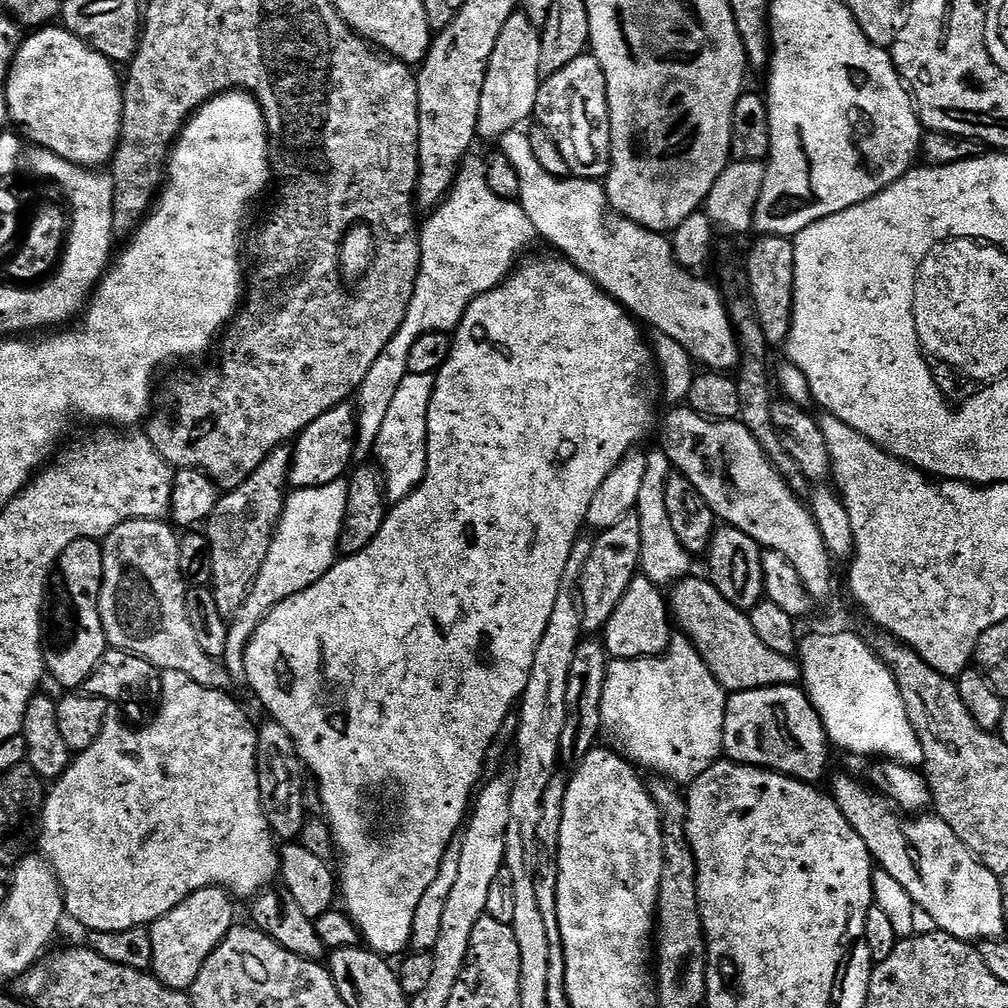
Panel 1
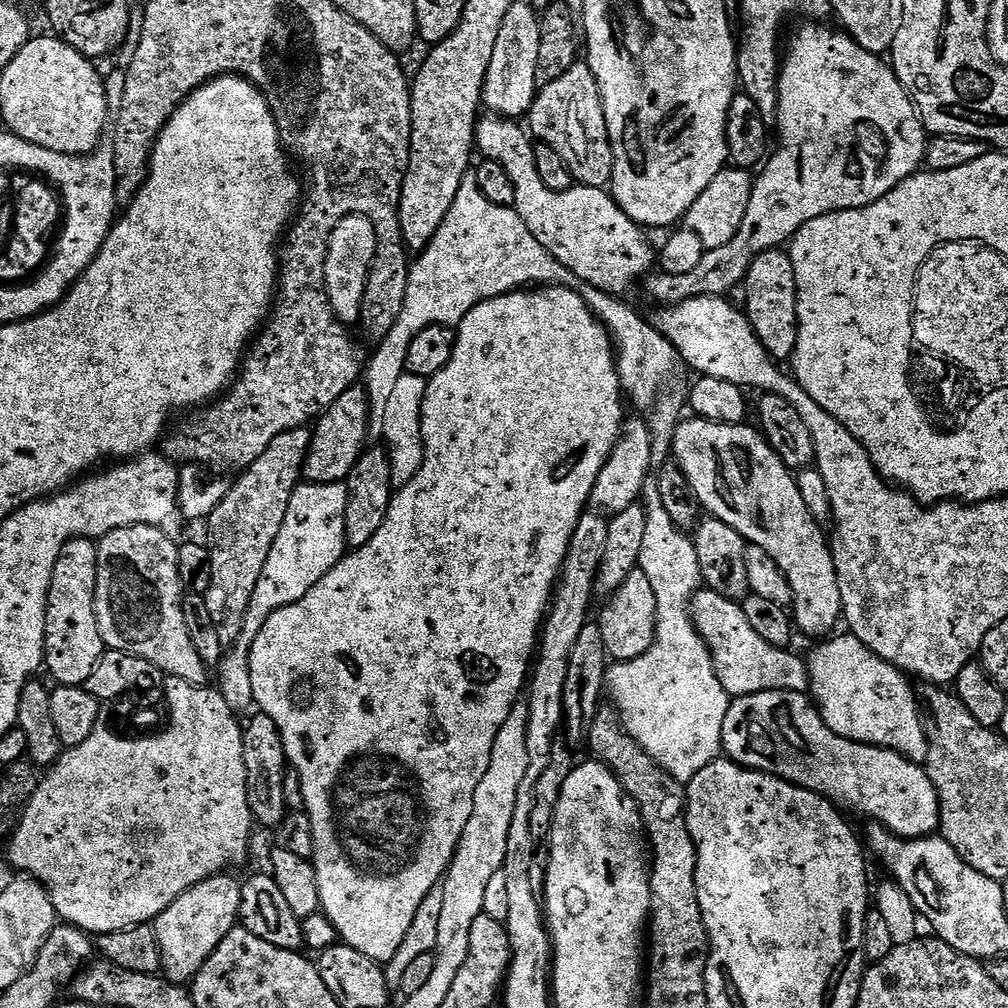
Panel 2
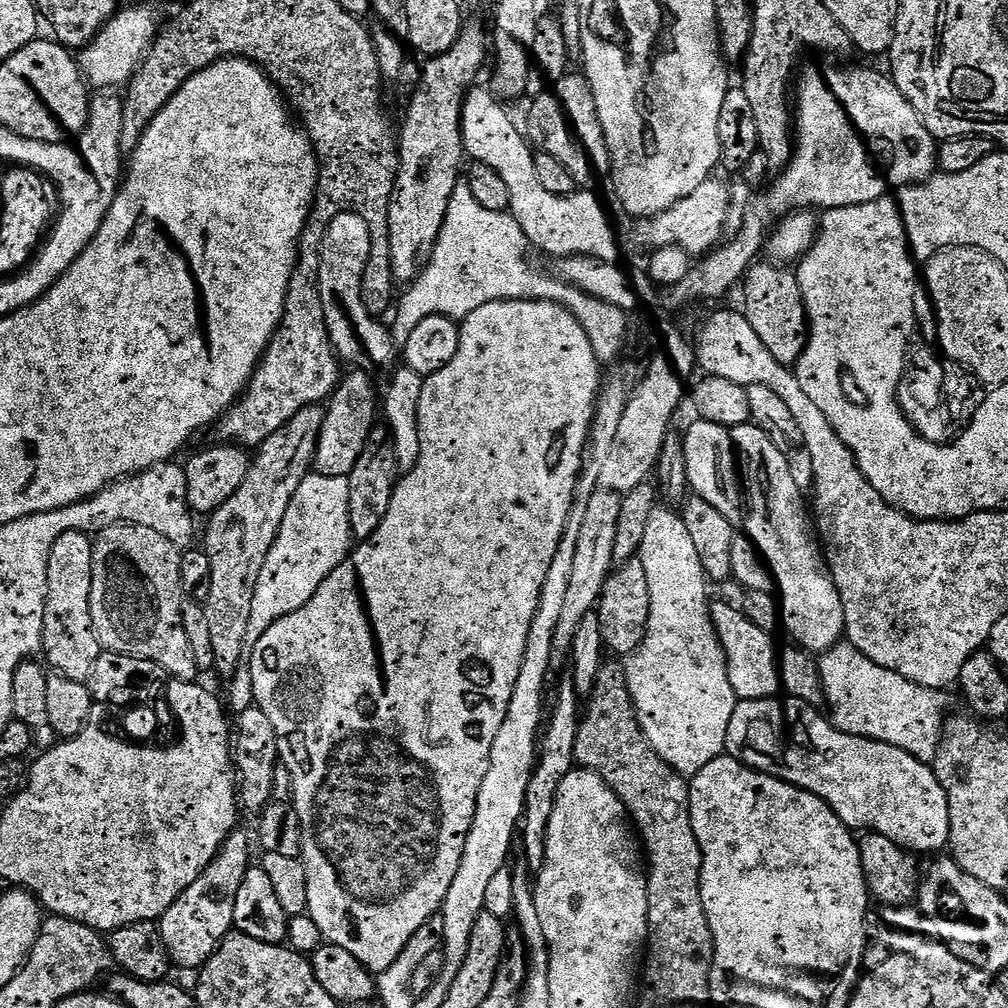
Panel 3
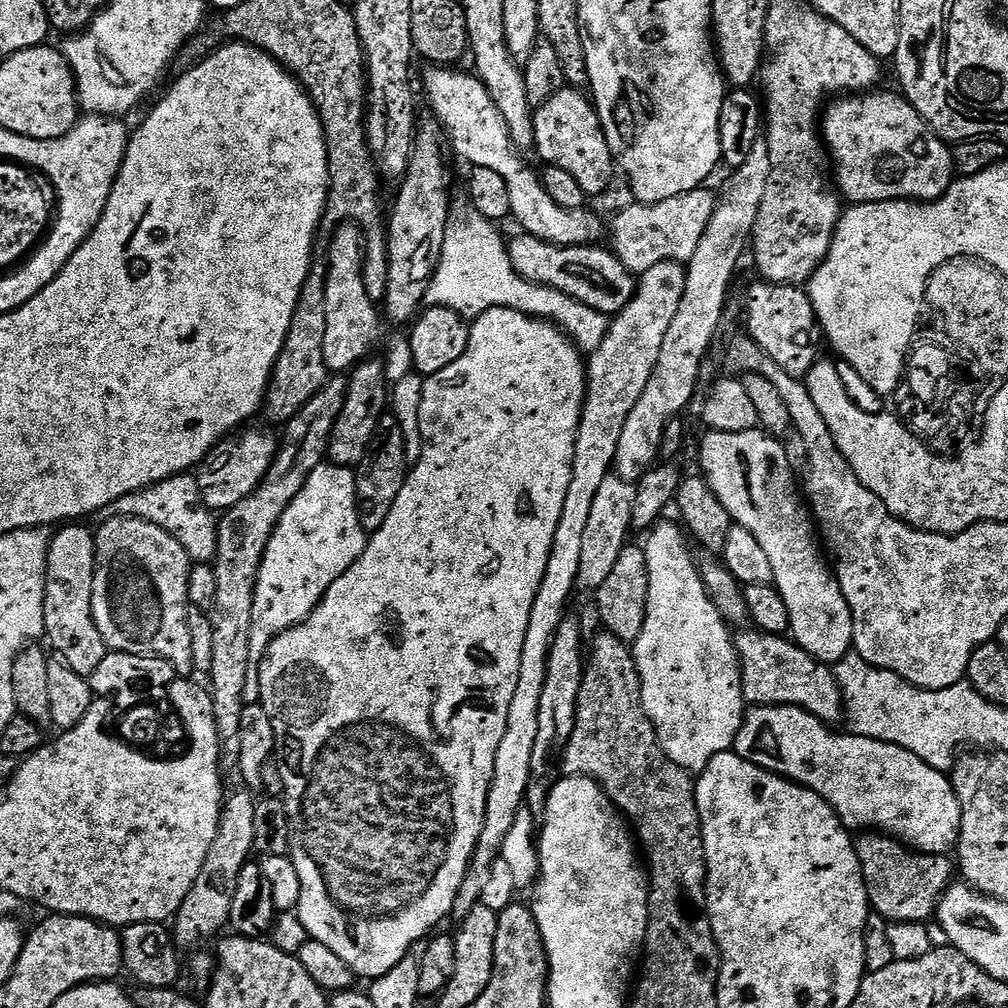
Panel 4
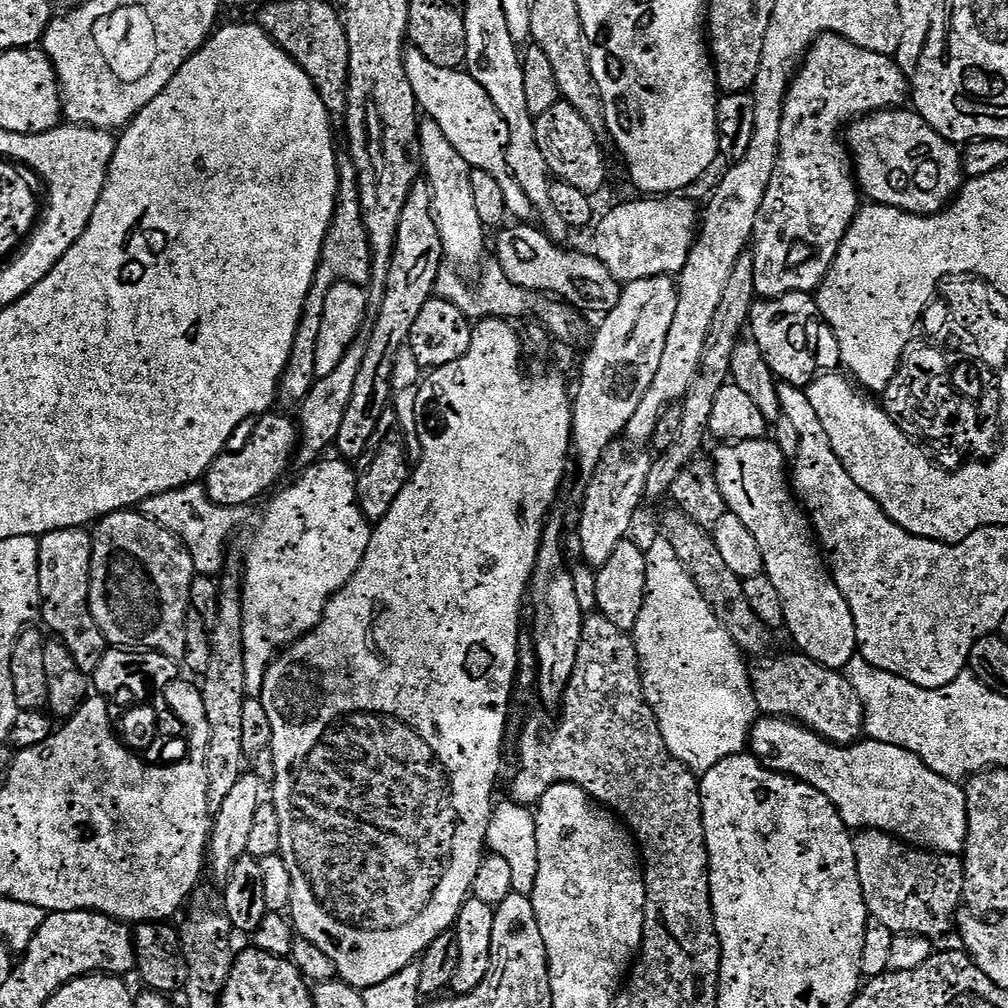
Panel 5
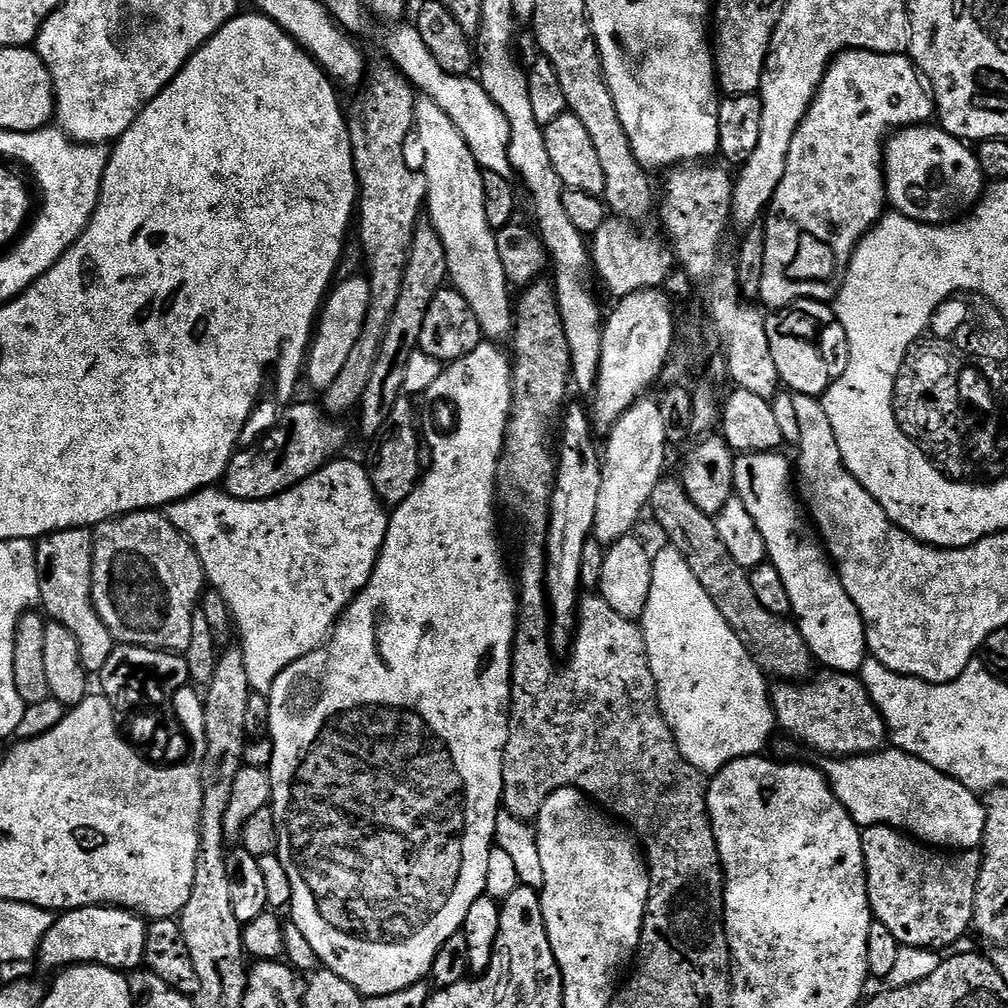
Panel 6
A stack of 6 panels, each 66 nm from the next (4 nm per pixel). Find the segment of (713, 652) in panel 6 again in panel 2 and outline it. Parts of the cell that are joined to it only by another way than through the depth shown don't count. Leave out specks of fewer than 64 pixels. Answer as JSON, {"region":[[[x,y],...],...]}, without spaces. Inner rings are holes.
{"region":[[[649,478],[644,484],[642,503],[648,513],[638,566],[650,581],[654,598],[658,602],[656,641],[650,646],[650,650],[646,650],[646,654],[633,660],[613,663],[609,667],[606,692],[609,697],[612,695],[611,703],[621,723],[636,739],[638,746],[642,746],[642,750],[650,754],[650,758],[654,758],[654,762],[658,762],[658,766],[662,766],[673,778],[687,782],[721,755],[723,722],[726,719],[730,697],[722,682],[718,680],[710,650],[692,621],[692,599],[702,588],[695,539],[685,529],[674,526],[674,518],[670,518],[666,506],[662,506],[660,487],[656,485],[655,479]]]}

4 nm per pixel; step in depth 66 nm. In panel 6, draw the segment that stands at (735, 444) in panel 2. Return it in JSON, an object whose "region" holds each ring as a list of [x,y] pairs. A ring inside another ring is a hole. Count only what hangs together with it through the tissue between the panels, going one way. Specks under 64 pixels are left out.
{"region":[[[779,451],[746,452],[737,455],[732,465],[732,486],[735,495],[739,497],[742,506],[749,512],[750,518],[753,519],[765,542],[767,559],[780,576],[782,586],[786,590],[786,598],[792,607],[791,615],[794,617],[795,626],[799,630],[801,638],[804,639],[804,644],[809,652],[819,663],[821,660],[828,667],[825,669],[831,670],[833,673],[859,673],[868,652],[868,643],[864,637],[864,623],[854,602],[846,594],[825,549],[818,543],[805,513],[794,495],[794,472],[790,467],[790,460],[780,455]]]}

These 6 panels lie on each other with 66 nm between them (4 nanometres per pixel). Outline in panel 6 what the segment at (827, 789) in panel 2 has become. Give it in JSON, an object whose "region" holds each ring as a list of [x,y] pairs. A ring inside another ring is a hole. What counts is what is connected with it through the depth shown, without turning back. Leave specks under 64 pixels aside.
{"region":[[[888,746],[879,752],[868,752],[864,756],[828,758],[823,763],[824,778],[831,786],[833,794],[848,811],[850,819],[861,829],[883,824],[937,850],[972,848],[975,844],[977,847],[984,837],[984,809],[981,797],[962,782],[947,776],[945,772],[939,772],[934,766],[914,758],[901,748]]]}

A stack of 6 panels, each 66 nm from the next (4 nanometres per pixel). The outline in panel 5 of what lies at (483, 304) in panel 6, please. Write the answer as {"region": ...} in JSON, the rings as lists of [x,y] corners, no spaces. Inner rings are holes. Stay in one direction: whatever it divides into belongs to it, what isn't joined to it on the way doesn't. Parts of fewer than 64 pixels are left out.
{"region":[[[427,118],[418,124],[418,152],[424,155],[424,168],[428,171],[426,180],[432,186],[432,212],[436,215],[445,257],[459,269],[477,269],[483,263],[486,229],[474,206],[474,189],[470,187],[473,168],[458,150],[454,150],[454,146],[450,146],[450,138],[442,134],[442,126]]]}

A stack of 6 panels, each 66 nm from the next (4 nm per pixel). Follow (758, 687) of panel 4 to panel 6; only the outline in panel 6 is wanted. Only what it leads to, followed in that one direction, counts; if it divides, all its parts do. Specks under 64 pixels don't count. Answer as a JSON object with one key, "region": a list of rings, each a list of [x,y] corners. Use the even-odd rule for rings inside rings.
{"region":[[[824,674],[821,680],[816,680],[813,684],[809,682],[780,682],[771,689],[770,699],[772,702],[772,710],[776,714],[776,723],[782,729],[785,728],[790,735],[796,740],[801,740],[808,748],[813,748],[816,752],[821,752],[821,757],[824,758],[843,758],[845,756],[864,756],[868,752],[879,752],[885,747],[886,744],[886,729],[884,722],[879,716],[876,707],[872,705],[872,699],[869,698],[868,692],[864,689],[864,685],[860,683],[859,679],[852,674]]]}

